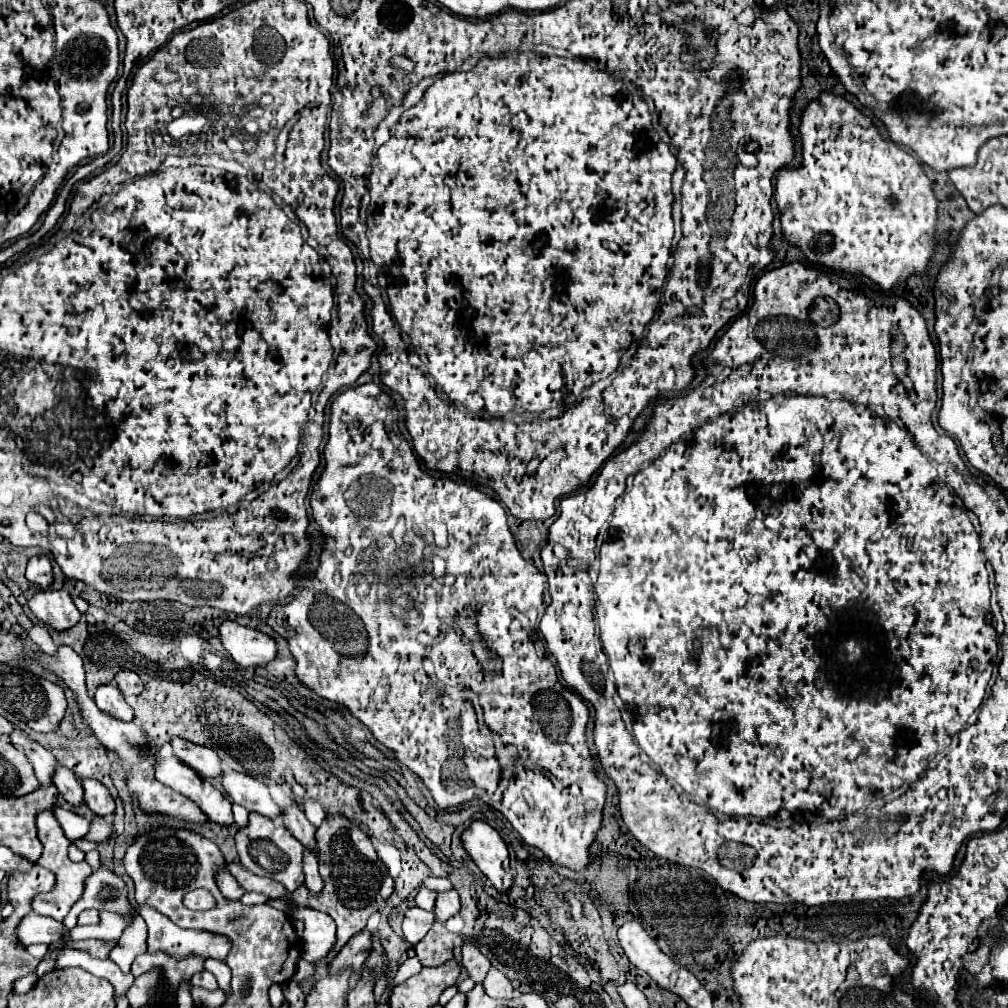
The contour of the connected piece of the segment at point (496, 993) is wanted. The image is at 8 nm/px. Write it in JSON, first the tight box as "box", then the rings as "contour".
{"box":[484,968,514,1000],"contour":[[[490,968],[488,976],[484,980],[484,990],[490,998],[500,998],[500,1000],[514,998],[514,988],[512,988],[510,980],[498,968]]]}

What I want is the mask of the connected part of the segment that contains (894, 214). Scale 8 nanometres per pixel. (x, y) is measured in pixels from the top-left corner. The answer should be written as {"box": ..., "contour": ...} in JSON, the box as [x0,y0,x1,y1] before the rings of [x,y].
{"box":[776,92,938,290],"contour":[[[822,92],[820,102],[810,102],[802,114],[800,134],[804,146],[802,168],[780,172],[776,182],[784,238],[802,248],[808,264],[864,274],[882,290],[892,290],[896,284],[906,282],[908,276],[924,272],[934,252],[938,202],[920,164],[900,146],[882,138],[868,116],[834,94]]]}

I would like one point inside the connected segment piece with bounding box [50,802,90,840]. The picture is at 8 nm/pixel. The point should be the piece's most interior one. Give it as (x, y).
(75, 826)

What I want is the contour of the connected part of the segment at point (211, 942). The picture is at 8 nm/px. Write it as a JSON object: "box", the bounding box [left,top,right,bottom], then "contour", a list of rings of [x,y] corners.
{"box":[138,905,230,960],"contour":[[[142,905],[138,907],[139,914],[146,922],[148,936],[146,944],[148,944],[148,954],[156,954],[156,952],[164,952],[176,960],[184,960],[188,956],[200,956],[200,958],[216,958],[216,960],[224,960],[230,952],[230,940],[222,934],[214,934],[214,932],[206,932],[206,930],[182,930],[180,926],[174,926],[174,922],[170,922],[166,916],[158,914],[156,909]]]}

